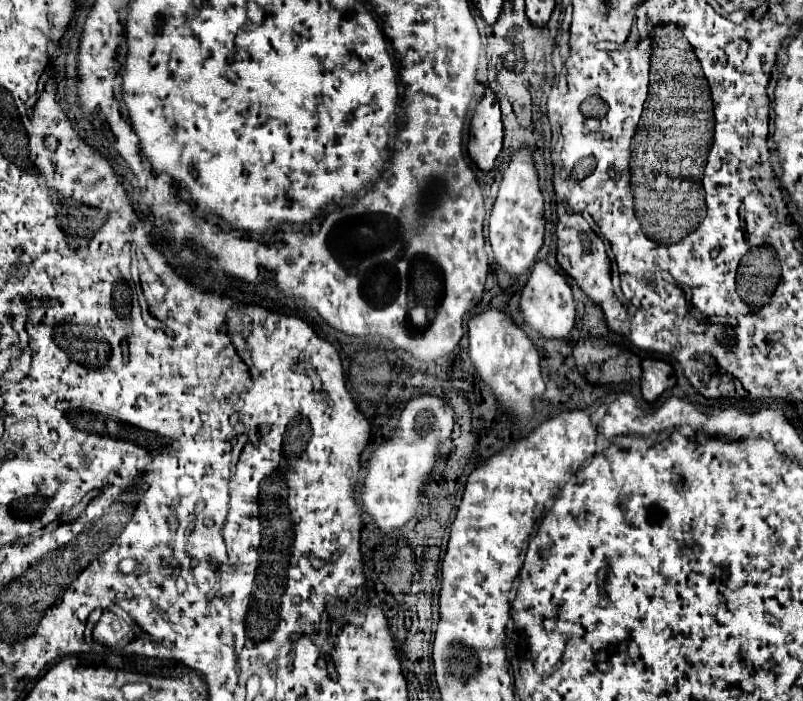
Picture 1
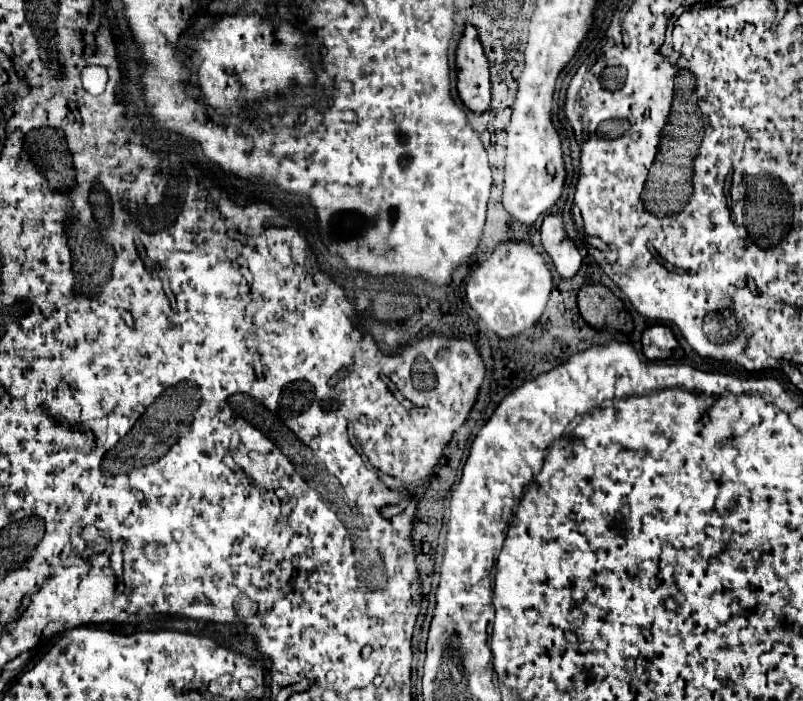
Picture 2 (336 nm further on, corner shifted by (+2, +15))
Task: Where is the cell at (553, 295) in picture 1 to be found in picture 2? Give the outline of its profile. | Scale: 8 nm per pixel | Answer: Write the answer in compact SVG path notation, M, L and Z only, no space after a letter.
M548 214L542 222L540 234L542 234L542 246L550 254L558 274L562 278L572 278L582 264L582 256L576 244L568 238L562 218L558 214Z

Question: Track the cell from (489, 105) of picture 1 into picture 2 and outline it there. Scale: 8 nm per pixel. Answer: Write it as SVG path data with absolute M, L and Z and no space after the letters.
M466 24L464 34L456 48L456 70L458 70L458 94L460 100L476 114L488 110L490 104L490 70L478 40L476 28Z

